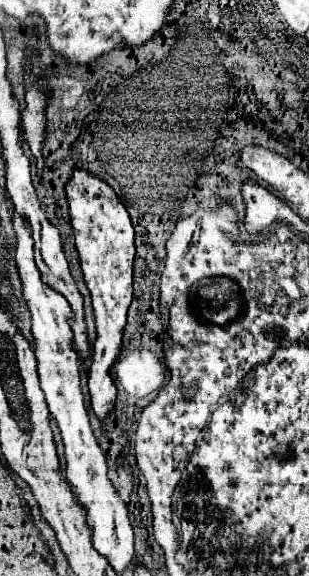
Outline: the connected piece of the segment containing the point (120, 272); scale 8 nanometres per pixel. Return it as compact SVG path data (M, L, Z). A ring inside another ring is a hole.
M75 167L69 183L65 185L65 193L69 201L75 247L79 253L79 263L81 263L85 285L93 299L95 327L97 327L97 339L93 343L93 363L89 367L91 407L99 419L105 419L109 411L113 409L115 395L117 395L117 387L113 383L109 369L119 355L121 335L127 321L127 309L133 301L133 289L131 289L133 257L135 257L133 225L117 193L93 173L87 173Z

